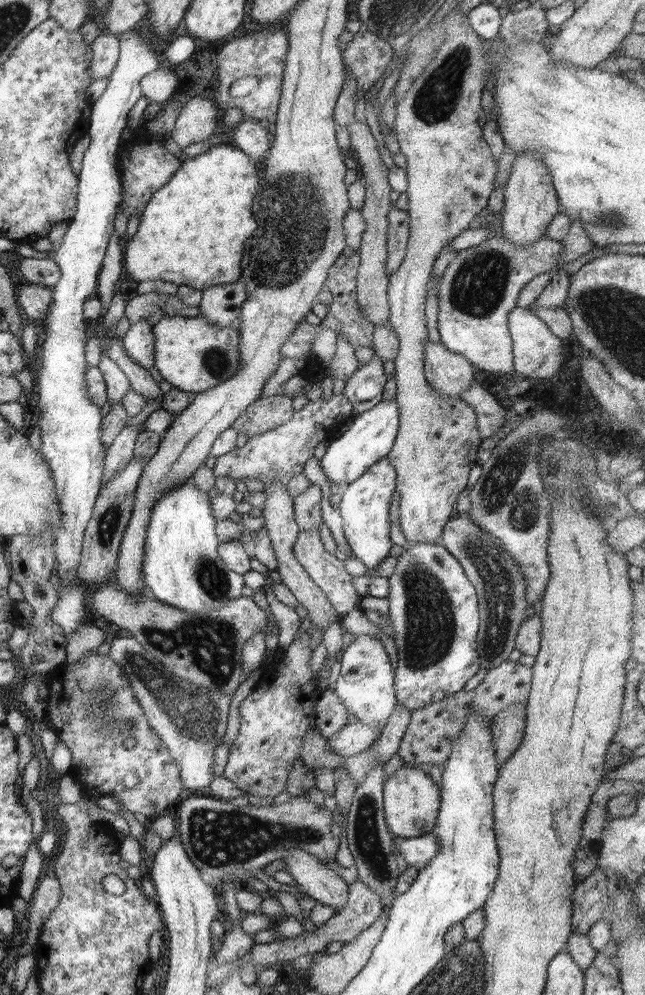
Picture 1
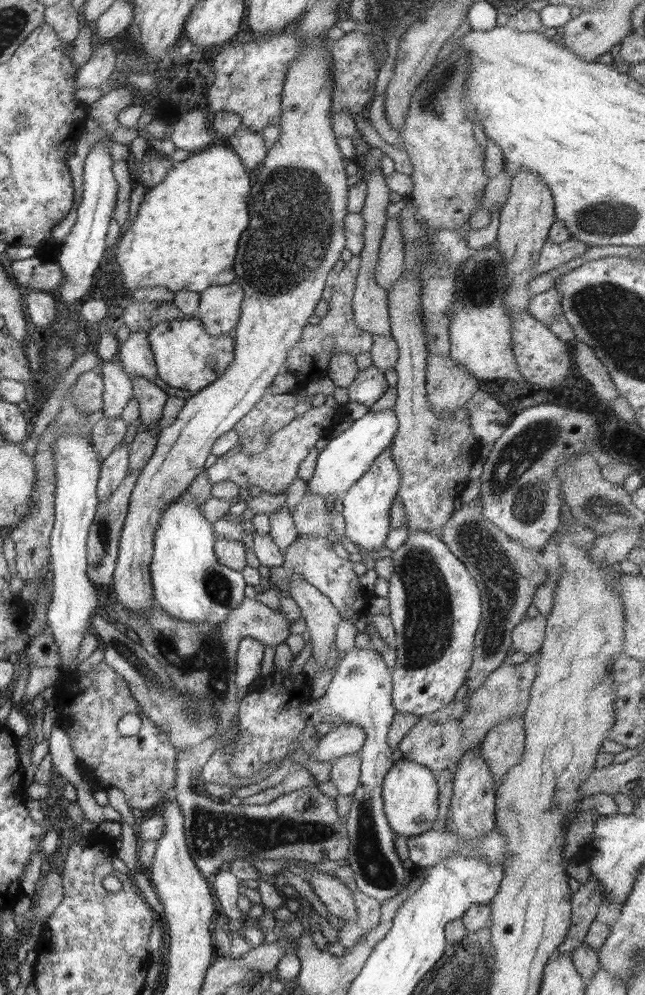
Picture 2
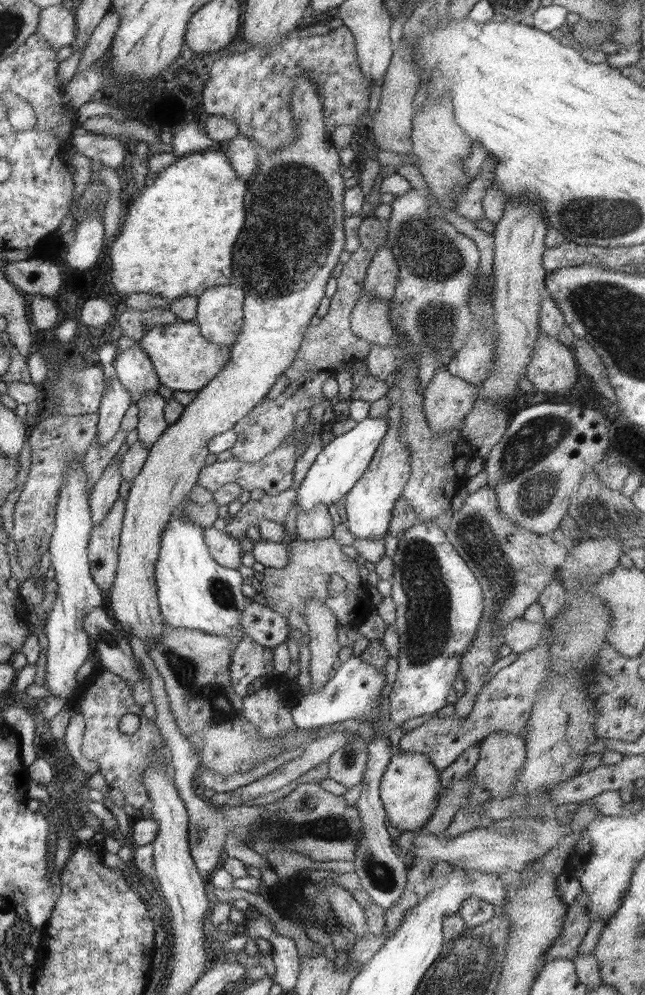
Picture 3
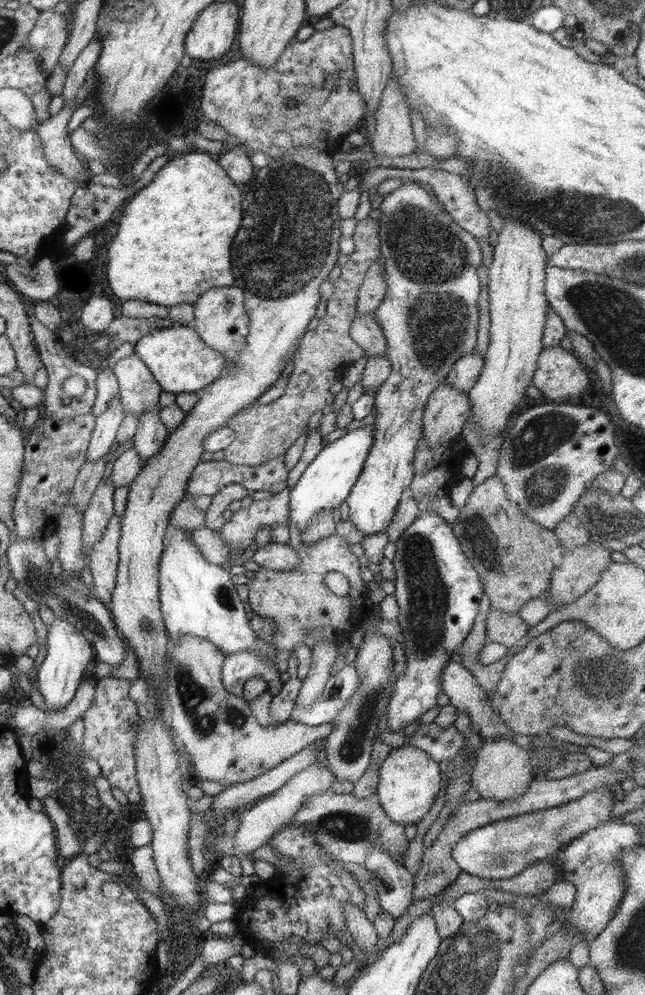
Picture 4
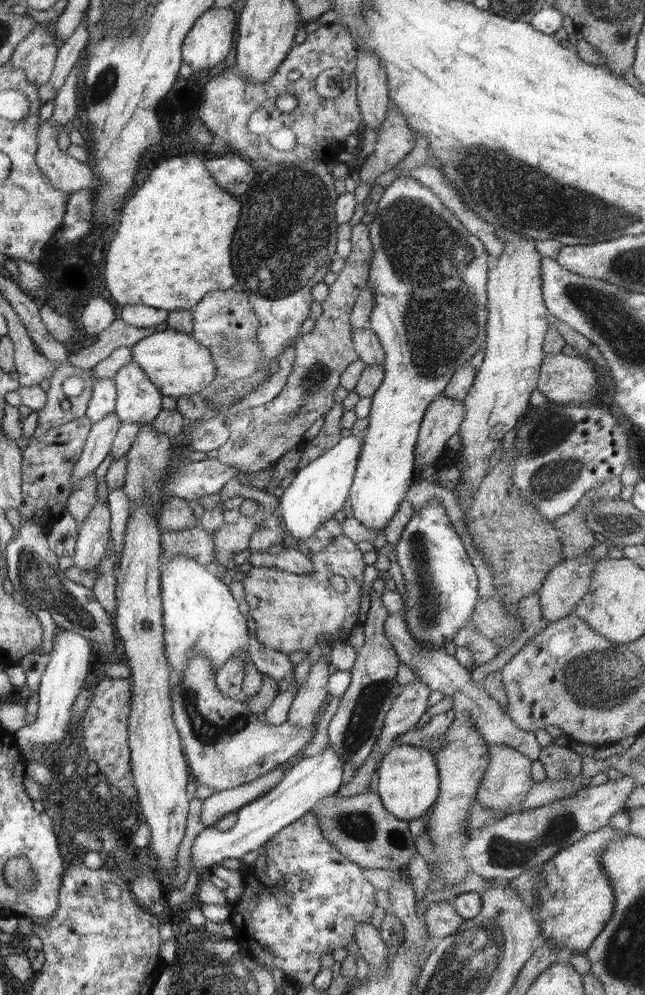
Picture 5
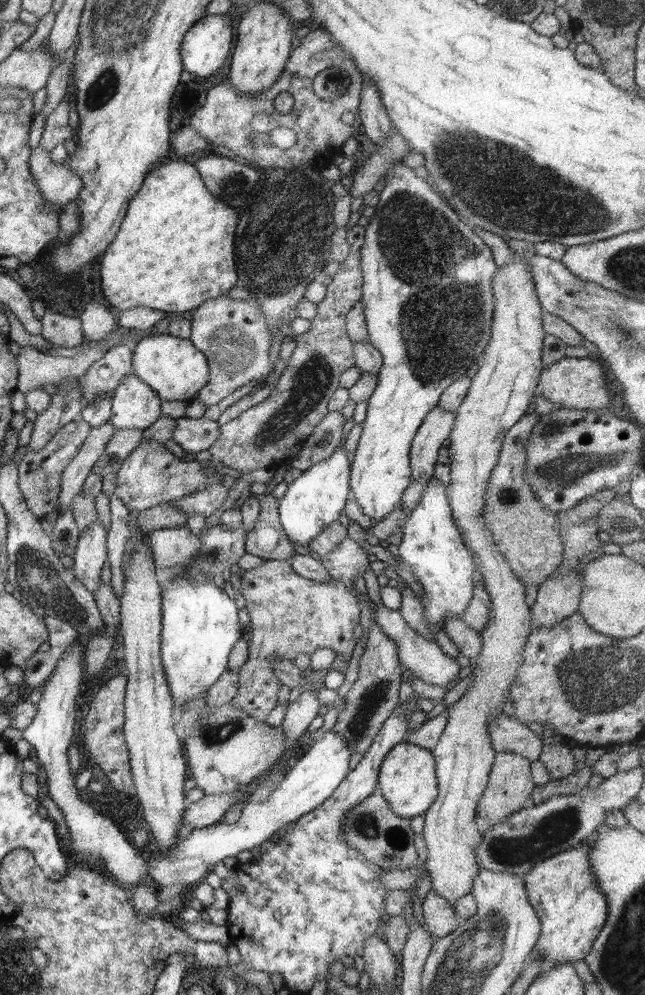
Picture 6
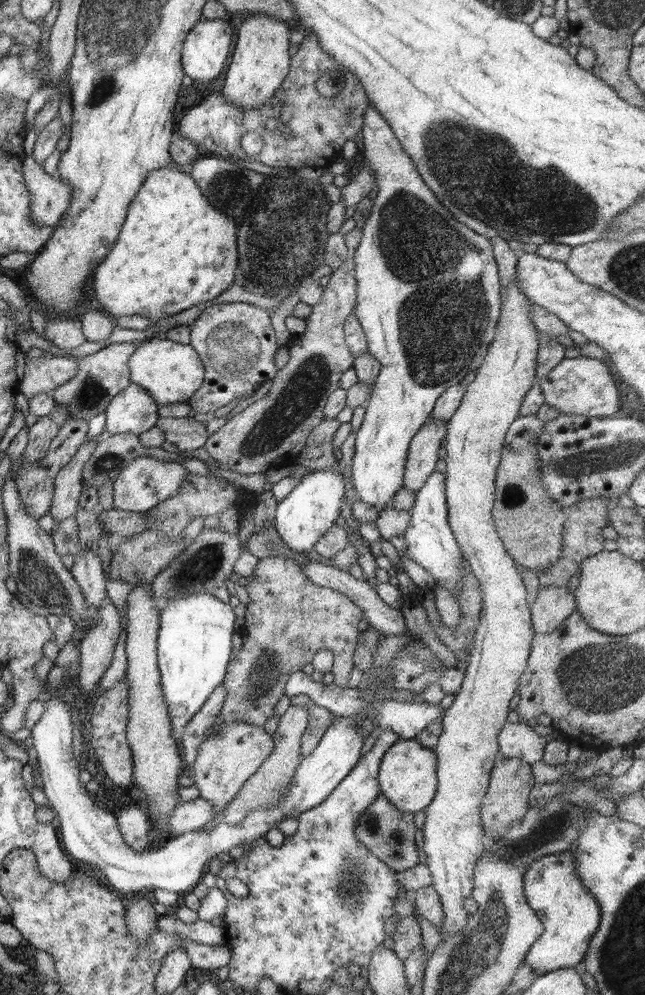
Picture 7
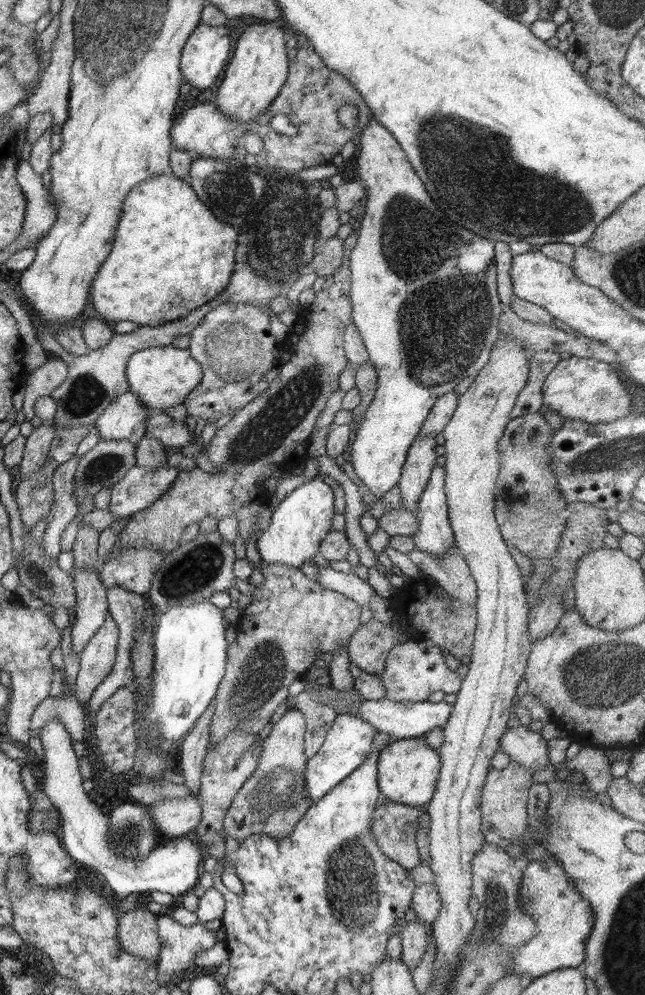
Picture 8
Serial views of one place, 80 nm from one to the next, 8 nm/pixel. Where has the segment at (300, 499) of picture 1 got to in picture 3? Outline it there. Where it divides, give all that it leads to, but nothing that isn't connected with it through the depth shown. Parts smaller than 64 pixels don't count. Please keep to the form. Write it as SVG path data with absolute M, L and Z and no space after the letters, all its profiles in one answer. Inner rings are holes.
M317 504L308 511L301 511L296 521L296 538L300 540L325 539L332 536L335 531L334 522L326 504Z

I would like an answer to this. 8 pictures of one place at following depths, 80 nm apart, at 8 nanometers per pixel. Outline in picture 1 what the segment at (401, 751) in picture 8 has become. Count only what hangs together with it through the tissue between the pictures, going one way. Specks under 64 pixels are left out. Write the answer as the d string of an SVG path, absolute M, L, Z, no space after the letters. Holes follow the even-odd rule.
M401 766L384 782L383 811L387 827L396 837L414 838L432 833L441 803L440 787L421 768Z

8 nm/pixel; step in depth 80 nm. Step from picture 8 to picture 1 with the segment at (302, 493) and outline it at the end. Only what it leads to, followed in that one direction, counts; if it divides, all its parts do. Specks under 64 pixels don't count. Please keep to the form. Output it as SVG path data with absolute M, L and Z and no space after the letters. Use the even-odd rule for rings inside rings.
M380 401L374 408L359 414L352 420L352 426L330 440L326 453L322 456L322 472L330 480L333 489L343 489L358 480L377 460L386 457L393 447L399 429L398 403Z

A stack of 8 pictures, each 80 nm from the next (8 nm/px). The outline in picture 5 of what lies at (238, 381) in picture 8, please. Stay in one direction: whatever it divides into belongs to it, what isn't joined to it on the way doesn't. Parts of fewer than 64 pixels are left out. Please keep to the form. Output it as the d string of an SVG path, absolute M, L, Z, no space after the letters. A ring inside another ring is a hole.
M229 288L208 293L192 309L192 317L191 335L198 344L210 351L216 365L216 378L202 392L206 399L213 398L221 388L230 387L232 383L254 375L262 367L263 354L257 341L260 321L244 292L234 292Z

